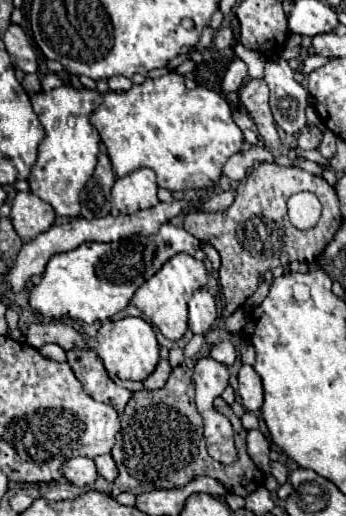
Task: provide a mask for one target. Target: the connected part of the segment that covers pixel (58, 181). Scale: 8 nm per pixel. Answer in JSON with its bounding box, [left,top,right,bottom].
[28,86,102,216]

